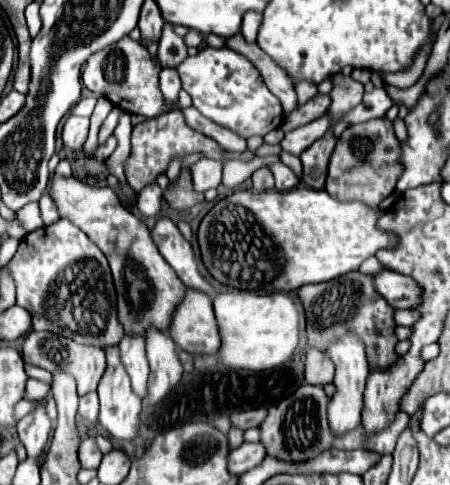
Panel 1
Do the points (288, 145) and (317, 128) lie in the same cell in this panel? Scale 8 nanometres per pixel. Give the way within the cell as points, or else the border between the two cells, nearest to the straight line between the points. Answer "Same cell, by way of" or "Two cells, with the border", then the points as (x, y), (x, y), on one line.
Same cell, by way of (297, 138)

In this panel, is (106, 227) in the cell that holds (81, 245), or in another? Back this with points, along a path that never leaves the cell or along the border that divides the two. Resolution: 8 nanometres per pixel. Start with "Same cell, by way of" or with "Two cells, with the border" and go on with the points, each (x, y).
Two cells, with the border (60, 218), (67, 218), (73, 225), (82, 229), (107, 258), (116, 289), (116, 310), (118, 310), (118, 316)

